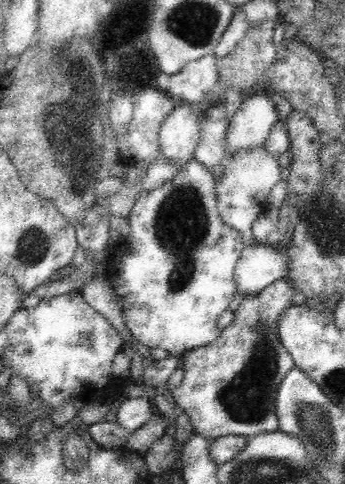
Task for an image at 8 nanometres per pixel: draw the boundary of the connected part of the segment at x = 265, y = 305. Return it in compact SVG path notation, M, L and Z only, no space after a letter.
M279 278L264 287L259 293L245 296L234 311L233 320L221 335L211 343L191 349L181 356L183 363L183 381L173 389L172 396L189 418L193 432L213 441L224 436L244 436L255 438L259 433L279 430L279 420L275 403L277 391L287 377L287 373L295 367L294 360L281 343L278 323L281 313L293 305L293 286L286 278Z

